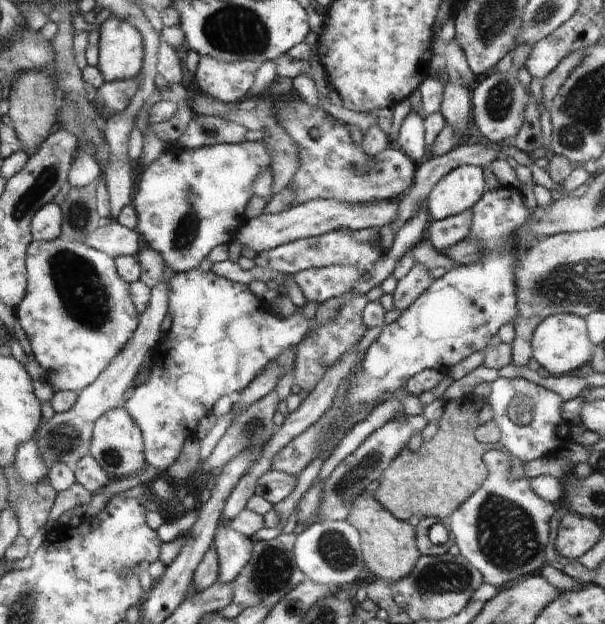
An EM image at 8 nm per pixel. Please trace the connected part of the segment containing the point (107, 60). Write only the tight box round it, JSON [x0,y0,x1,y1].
[100,20,144,83]

